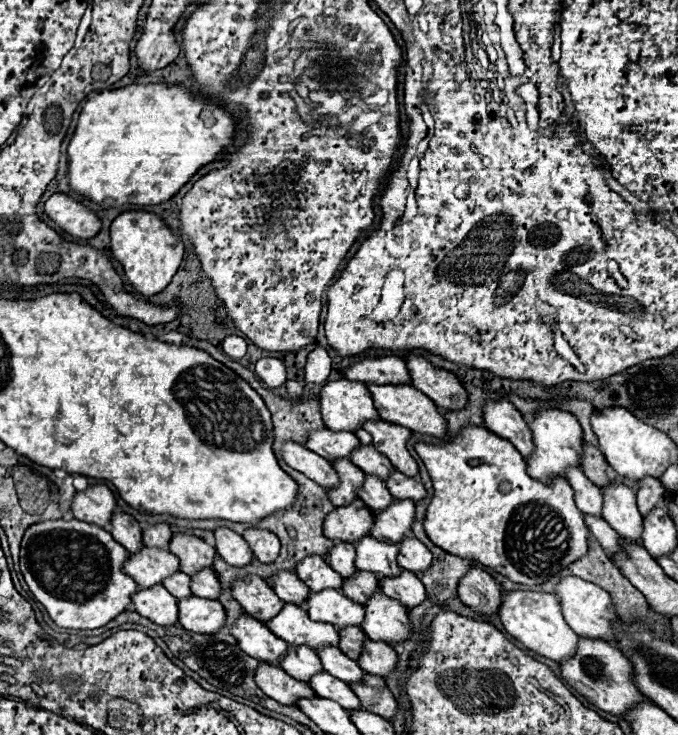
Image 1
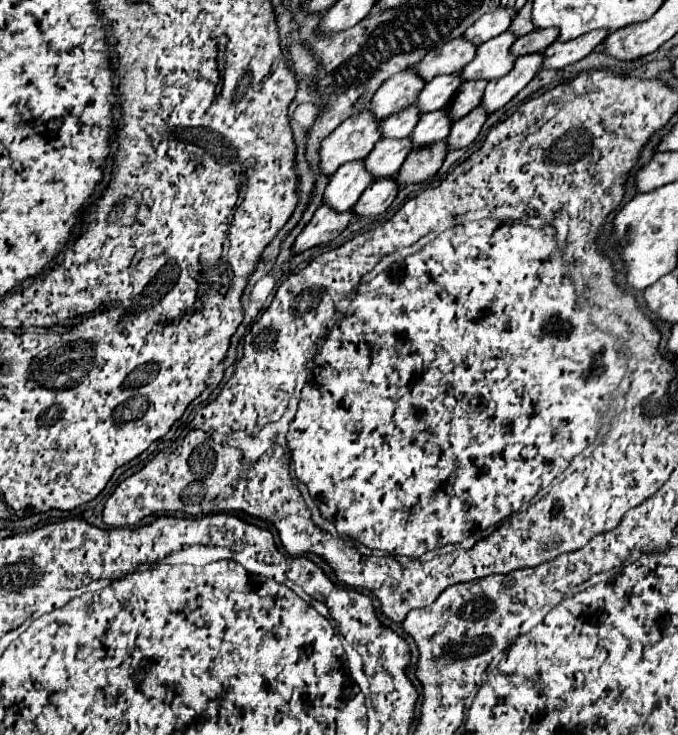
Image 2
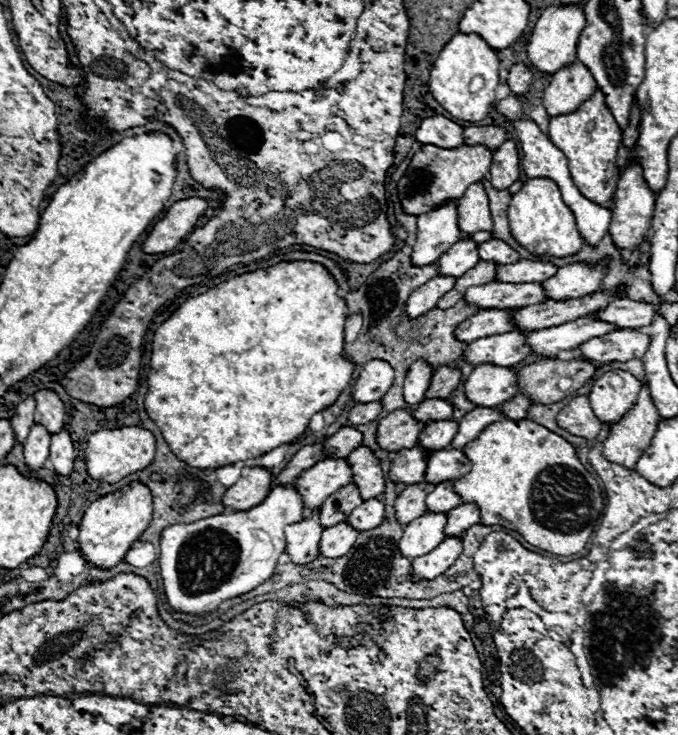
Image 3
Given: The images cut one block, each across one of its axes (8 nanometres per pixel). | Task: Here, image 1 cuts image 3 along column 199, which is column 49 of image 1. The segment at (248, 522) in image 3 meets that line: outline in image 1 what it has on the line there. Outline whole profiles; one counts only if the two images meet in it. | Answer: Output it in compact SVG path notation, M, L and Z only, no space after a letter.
M46 520L26 530L20 548L20 570L30 592L48 610L50 618L60 628L94 630L108 624L118 614L126 612L132 604L132 596L138 592L138 584L134 584L134 580L130 580L130 576L122 572L122 566L126 564L128 558L130 552L126 552L126 548L122 548L110 536L110 532L102 530L100 526L78 522L78 520Z

